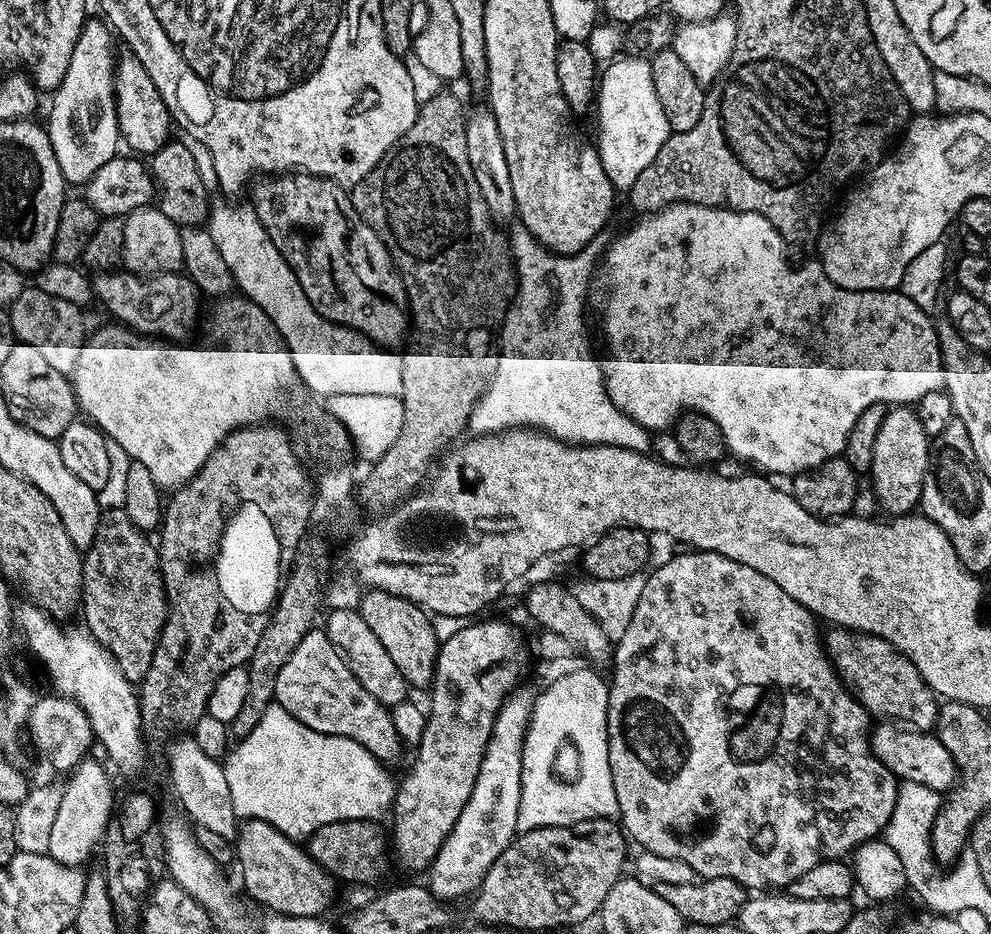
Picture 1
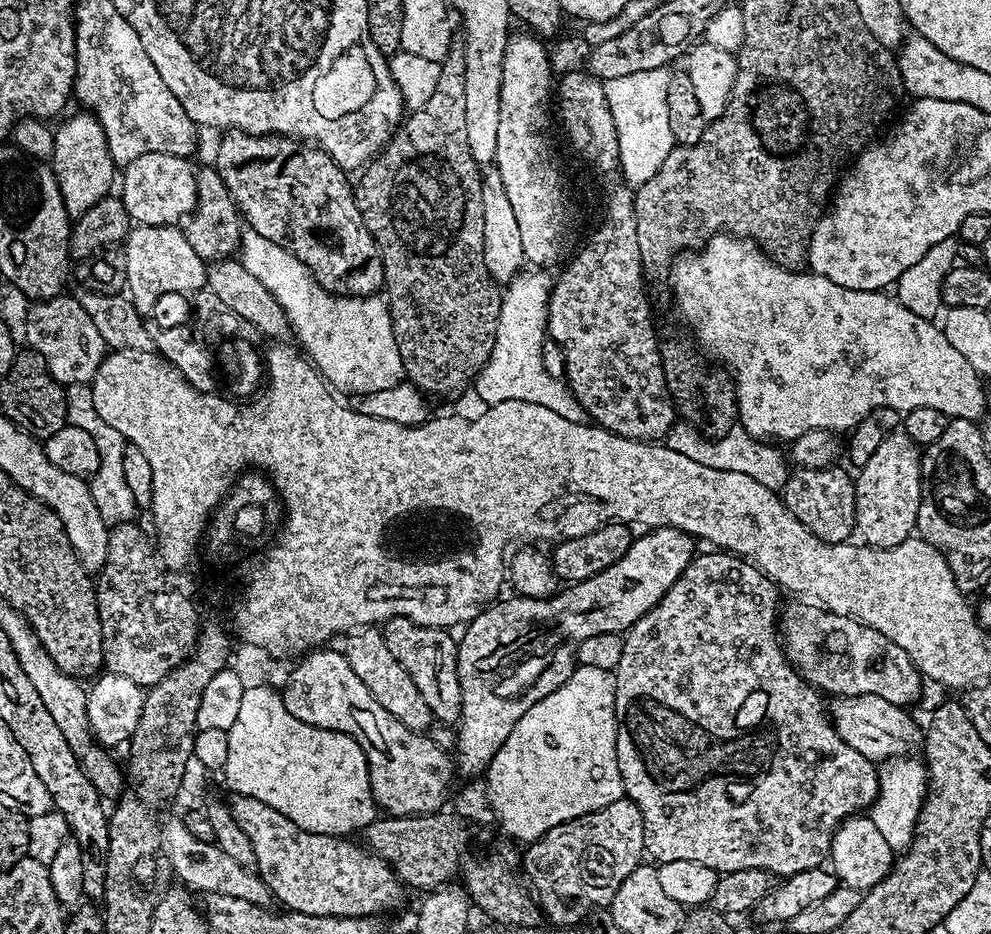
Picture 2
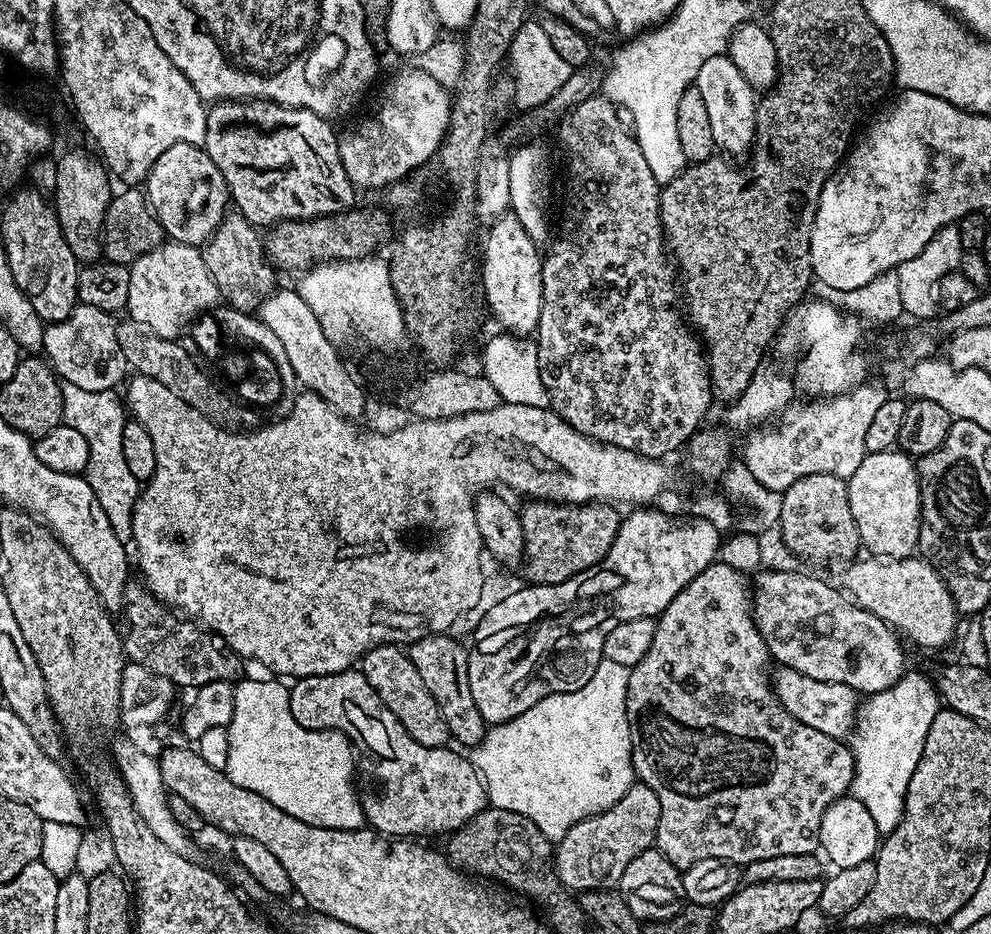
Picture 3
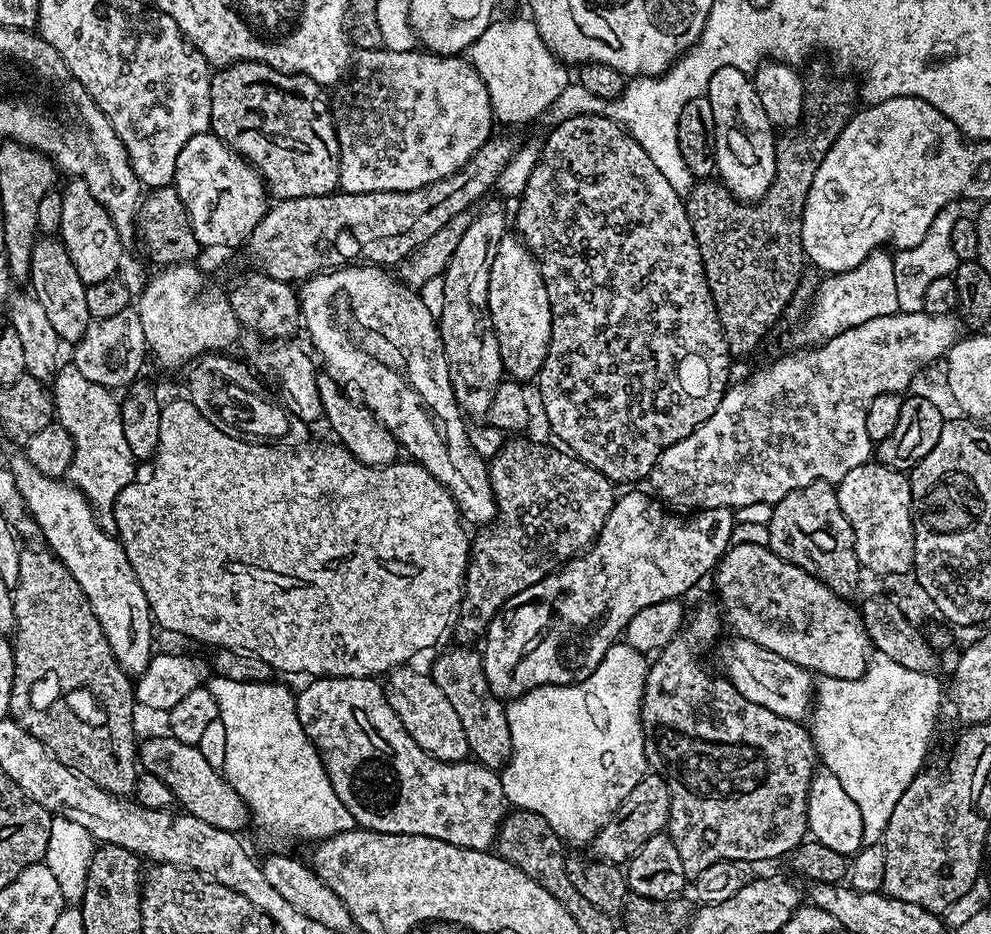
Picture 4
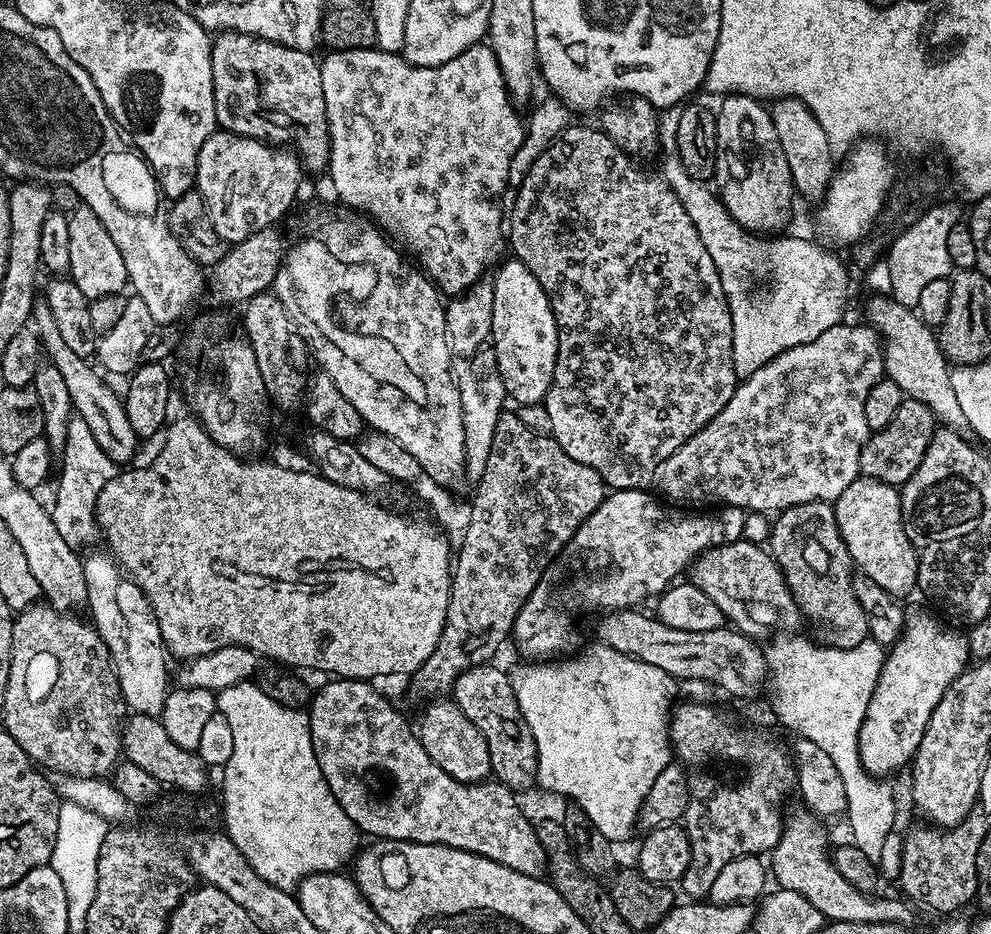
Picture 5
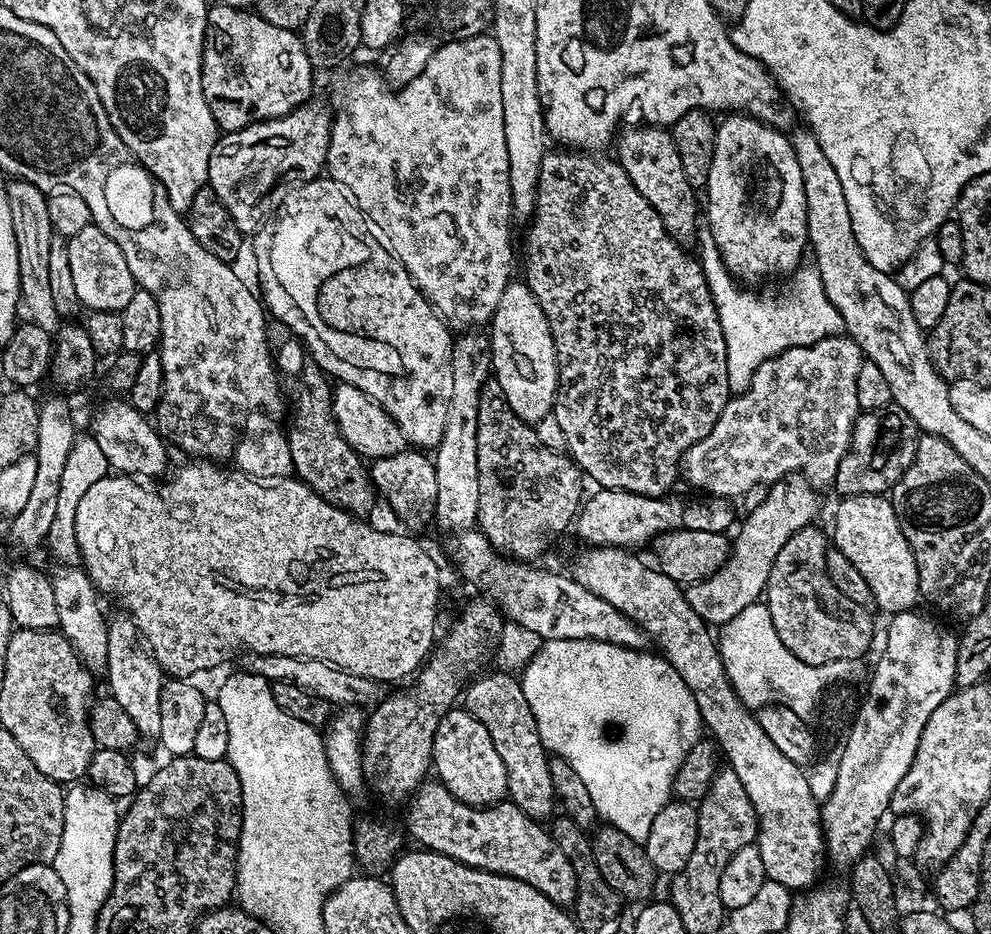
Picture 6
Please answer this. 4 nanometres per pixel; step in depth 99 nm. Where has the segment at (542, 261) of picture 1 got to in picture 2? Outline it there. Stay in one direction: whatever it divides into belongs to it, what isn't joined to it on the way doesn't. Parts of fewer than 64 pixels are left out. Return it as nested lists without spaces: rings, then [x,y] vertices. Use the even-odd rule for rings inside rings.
[[[530,268],[517,273],[505,285],[496,323],[494,350],[476,377],[474,389],[483,403],[490,406],[502,401],[534,401],[562,417],[581,423],[586,413],[571,388],[561,377],[552,376],[544,364],[549,294],[553,283],[553,277],[547,271]]]

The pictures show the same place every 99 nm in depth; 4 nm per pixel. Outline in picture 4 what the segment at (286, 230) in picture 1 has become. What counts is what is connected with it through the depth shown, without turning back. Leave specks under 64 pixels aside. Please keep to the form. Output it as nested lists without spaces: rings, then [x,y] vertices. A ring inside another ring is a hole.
[[[239,60],[237,64],[229,64],[219,69],[220,73],[212,76],[212,97],[210,110],[212,122],[210,131],[213,136],[218,136],[223,144],[239,152],[249,164],[255,166],[262,173],[271,195],[279,199],[302,198],[308,195],[330,195],[337,191],[340,182],[340,147],[336,137],[336,123],[332,121],[332,110],[329,97],[324,97],[325,89],[315,84],[309,76],[289,74],[273,68],[271,64],[259,64],[257,60]]]

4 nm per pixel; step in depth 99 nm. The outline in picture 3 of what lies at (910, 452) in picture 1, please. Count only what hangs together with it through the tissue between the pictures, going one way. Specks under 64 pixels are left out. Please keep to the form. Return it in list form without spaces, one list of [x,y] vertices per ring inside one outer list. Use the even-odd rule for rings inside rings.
[[[899,450],[869,452],[862,458],[862,466],[854,470],[846,483],[850,514],[854,514],[861,545],[865,549],[869,548],[872,551],[869,553],[876,558],[909,559],[917,551],[920,542],[920,473],[913,457]]]

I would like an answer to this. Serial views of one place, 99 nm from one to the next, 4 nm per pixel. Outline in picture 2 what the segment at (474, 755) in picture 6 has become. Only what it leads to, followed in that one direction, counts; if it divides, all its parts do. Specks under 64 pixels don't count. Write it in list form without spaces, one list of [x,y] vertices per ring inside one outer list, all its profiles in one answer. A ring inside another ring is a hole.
[[[365,626],[353,631],[348,638],[349,640],[342,645],[346,662],[350,662],[350,670],[358,674],[362,686],[366,686],[370,694],[374,694],[374,702],[390,710],[390,714],[394,714],[394,718],[398,718],[402,726],[421,734],[427,733],[428,727],[434,724],[430,706],[426,706],[426,698],[418,694],[418,686],[414,686],[414,678],[406,674],[406,666],[402,666],[402,662],[398,662],[398,658],[394,658],[394,654],[386,650],[383,631],[376,626]]]

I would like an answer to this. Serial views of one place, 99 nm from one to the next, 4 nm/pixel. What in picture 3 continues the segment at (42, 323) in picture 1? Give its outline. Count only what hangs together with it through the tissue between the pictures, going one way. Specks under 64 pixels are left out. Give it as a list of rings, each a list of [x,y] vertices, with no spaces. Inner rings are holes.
[[[79,303],[62,322],[45,327],[43,353],[65,383],[99,393],[113,391],[127,379],[130,370],[120,348],[117,325],[111,313]]]

